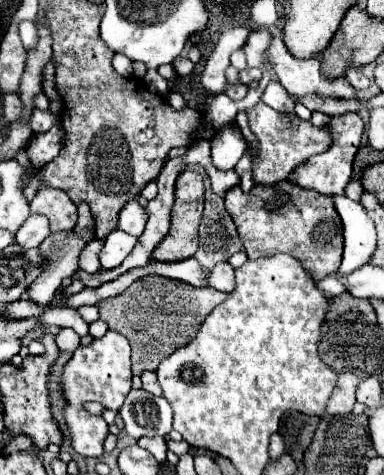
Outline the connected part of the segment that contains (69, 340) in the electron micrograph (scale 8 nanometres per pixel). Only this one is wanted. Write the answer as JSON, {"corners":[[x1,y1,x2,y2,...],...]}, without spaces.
{"corners":[[60,329,60,333,56,335,56,343,60,351,74,351,80,345,80,337,72,331,72,329]]}

